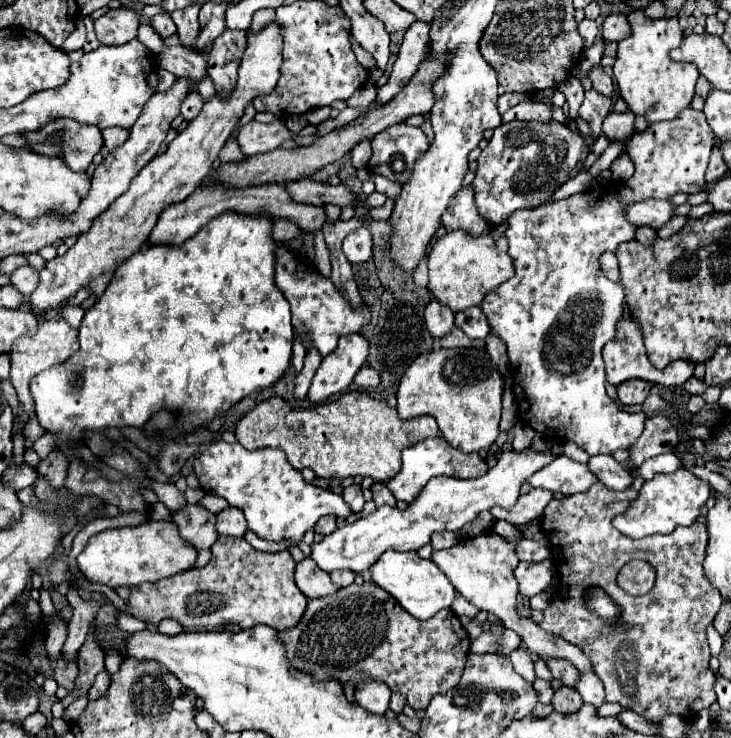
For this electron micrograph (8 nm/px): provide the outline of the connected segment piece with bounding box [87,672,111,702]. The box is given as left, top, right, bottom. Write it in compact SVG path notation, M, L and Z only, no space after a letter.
M99 672L99 674L95 676L95 682L93 682L93 686L91 686L91 690L89 690L89 696L87 696L89 702L101 698L101 696L107 692L109 680L111 680L111 676L109 676L107 672Z

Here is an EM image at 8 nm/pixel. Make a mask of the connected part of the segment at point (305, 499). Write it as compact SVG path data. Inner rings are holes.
M223 440L211 442L205 452L201 452L193 462L193 472L199 478L199 484L205 492L225 498L231 506L243 510L249 530L259 534L265 540L291 540L301 542L303 534L315 526L321 516L333 514L337 518L357 518L359 514L351 512L343 496L323 490L319 486L307 484L301 478L301 472L295 470L281 450L277 448L259 448L247 450L243 446L227 444Z

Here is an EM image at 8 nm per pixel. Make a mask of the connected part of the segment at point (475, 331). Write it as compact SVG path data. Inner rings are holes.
M479 306L467 308L463 312L455 314L455 324L469 336L469 338L487 338L489 324L483 316L483 310Z

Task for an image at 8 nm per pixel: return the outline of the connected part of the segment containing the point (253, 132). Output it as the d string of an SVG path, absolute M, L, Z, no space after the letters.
M253 120L245 126L241 126L239 134L237 134L237 142L245 156L275 150L289 138L291 138L291 132L287 130L287 126L281 120L275 120L271 124L259 124Z

